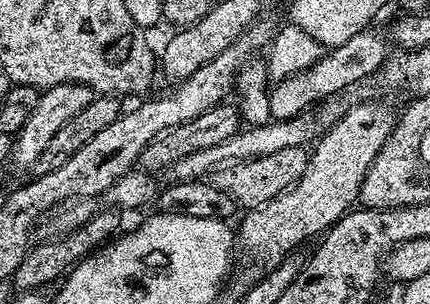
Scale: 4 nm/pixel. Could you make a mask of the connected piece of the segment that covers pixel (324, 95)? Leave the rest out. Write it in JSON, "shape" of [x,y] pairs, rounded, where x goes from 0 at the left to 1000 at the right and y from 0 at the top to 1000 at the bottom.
{"shape":[[[856,89],[821,115],[809,138],[793,141],[779,158],[763,158],[749,178],[742,201],[728,207],[719,224],[651,263],[647,276],[628,296],[626,355],[630,382],[644,398],[670,398],[695,372],[712,372],[740,339],[751,339],[777,322],[779,306],[795,293],[807,293],[814,280],[826,280],[833,266],[844,266],[851,253],[863,253],[884,237],[905,197],[900,148],[905,135],[898,118],[870,109],[870,92]]]}

